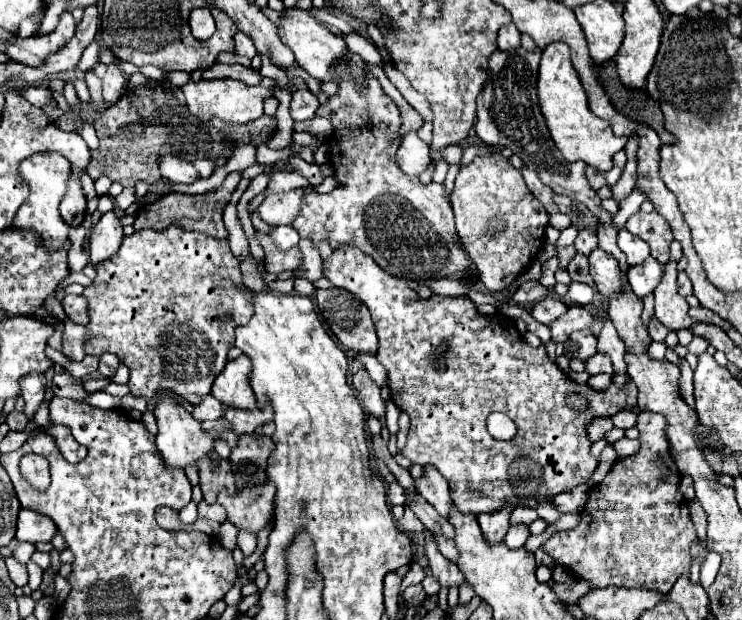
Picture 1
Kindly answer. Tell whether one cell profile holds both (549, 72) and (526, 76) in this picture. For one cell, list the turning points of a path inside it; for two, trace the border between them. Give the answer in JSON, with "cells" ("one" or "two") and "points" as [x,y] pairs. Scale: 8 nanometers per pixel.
{"cells":"two","points":[[542,51],[537,77],[538,102],[550,136],[560,151]]}

